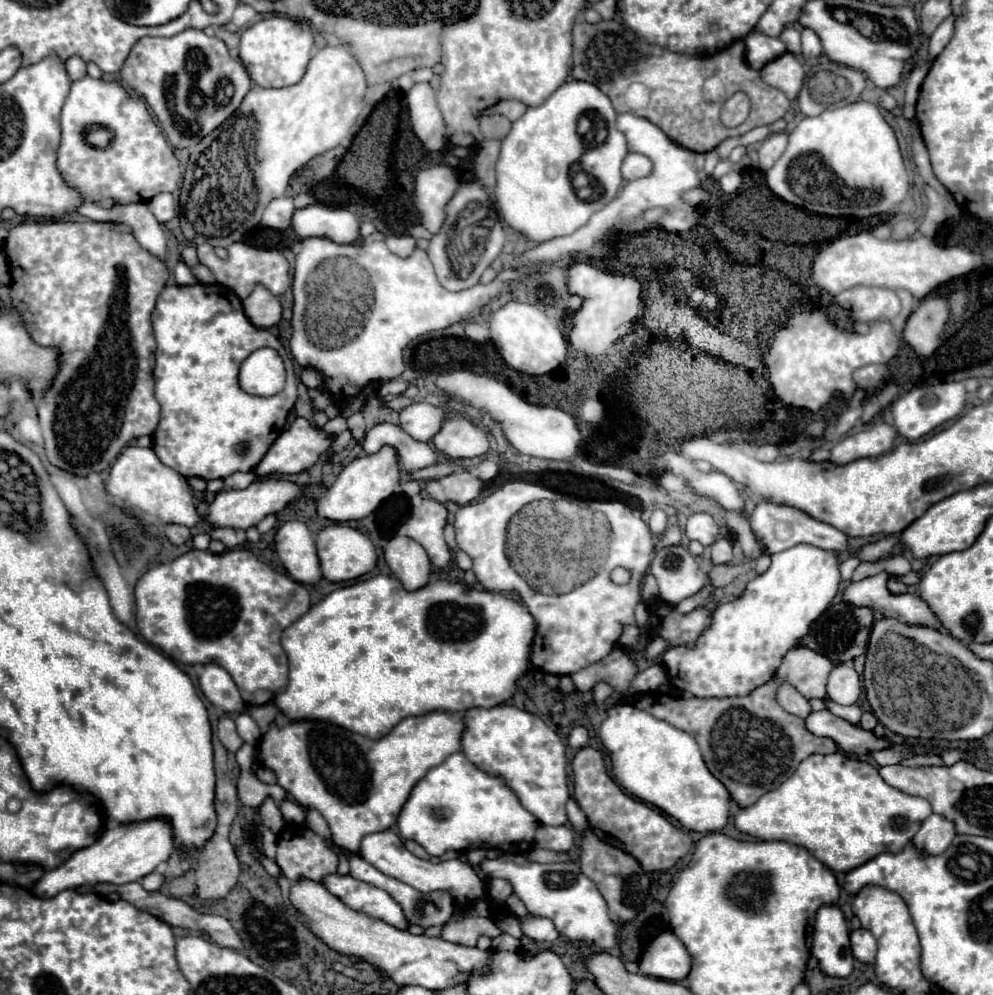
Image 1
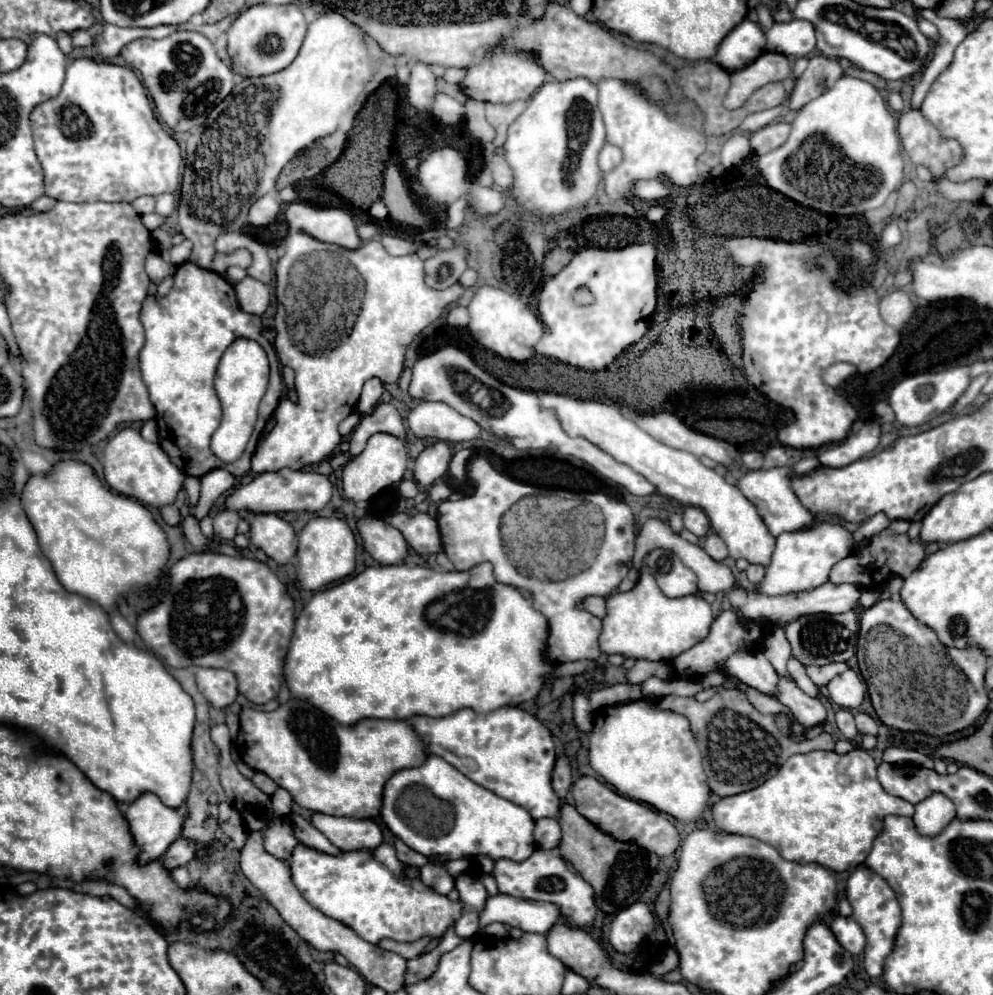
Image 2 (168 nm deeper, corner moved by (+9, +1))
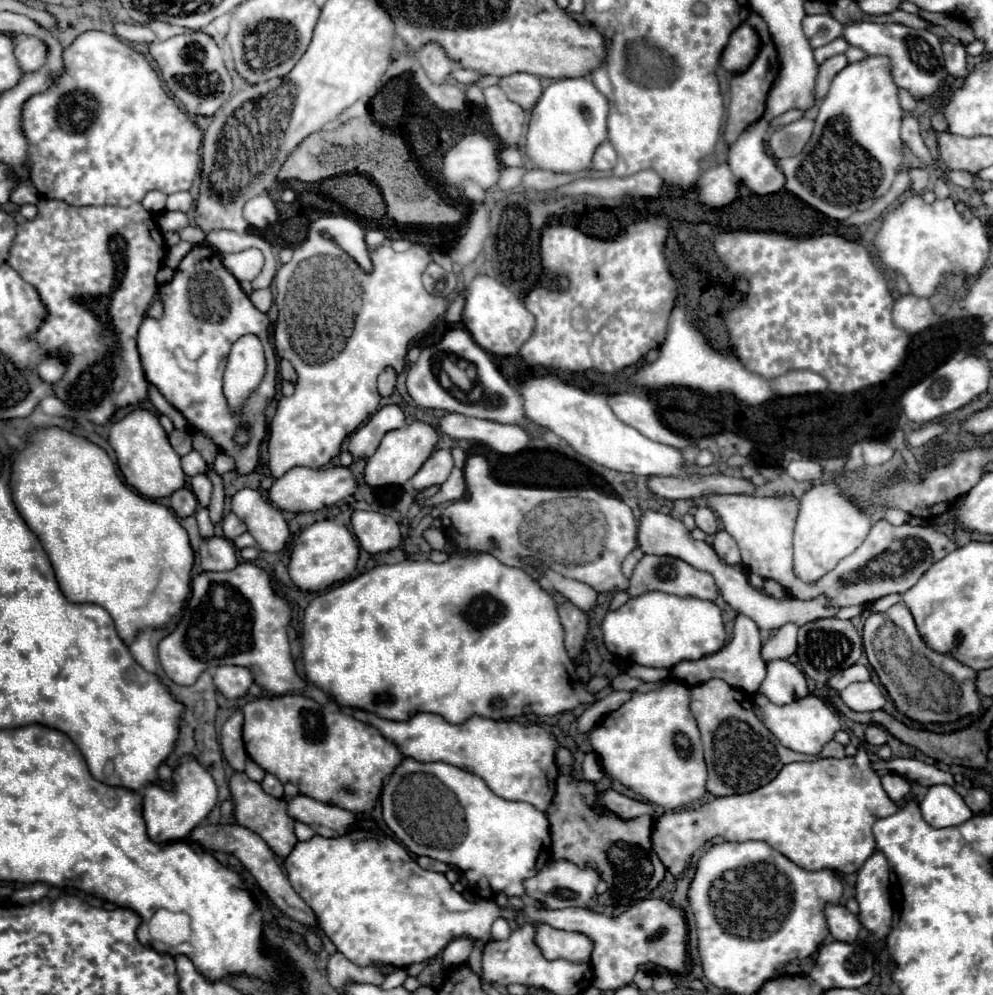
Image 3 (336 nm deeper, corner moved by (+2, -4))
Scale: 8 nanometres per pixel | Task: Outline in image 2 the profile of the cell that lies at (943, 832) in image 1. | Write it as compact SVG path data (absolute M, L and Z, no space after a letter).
M932 793L928 799L922 799L916 805L914 823L920 835L934 837L938 835L952 819L956 817L954 803L944 793Z

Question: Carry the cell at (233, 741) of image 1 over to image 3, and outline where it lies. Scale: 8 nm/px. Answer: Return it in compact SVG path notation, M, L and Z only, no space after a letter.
M235 772L229 778L229 790L231 790L231 800L235 804L237 822L241 826L249 828L251 832L259 834L277 856L287 858L291 854L291 850L295 848L295 844L297 844L297 838L293 834L295 820L287 812L287 802L283 798L273 798L273 796L265 794L263 788L261 788L261 784L255 782L255 780L251 780L245 772Z

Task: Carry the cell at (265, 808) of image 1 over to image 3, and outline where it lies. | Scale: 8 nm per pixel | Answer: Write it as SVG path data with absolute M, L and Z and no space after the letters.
M265 774L261 786L263 786L263 790L265 790L267 794L271 794L271 796L275 796L275 798L281 798L281 796L283 796L283 784L281 784L275 776L271 776L271 774Z

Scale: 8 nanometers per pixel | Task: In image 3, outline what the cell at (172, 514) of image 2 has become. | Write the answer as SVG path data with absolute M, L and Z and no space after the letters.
M181 488L171 496L171 508L179 518L193 516L197 510L197 498L189 488Z

